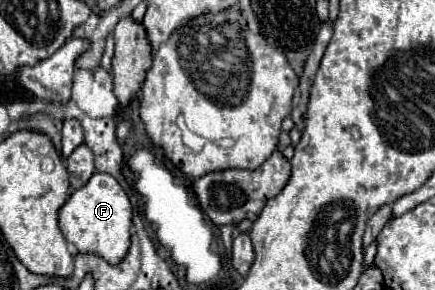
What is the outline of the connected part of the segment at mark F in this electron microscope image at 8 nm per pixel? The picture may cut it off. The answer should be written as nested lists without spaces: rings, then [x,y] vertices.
[[[94,172],[88,184],[74,190],[72,196],[58,212],[58,226],[68,242],[72,242],[78,252],[98,254],[110,264],[118,264],[130,246],[130,224],[132,224],[132,206],[122,190],[122,186],[104,172]]]

